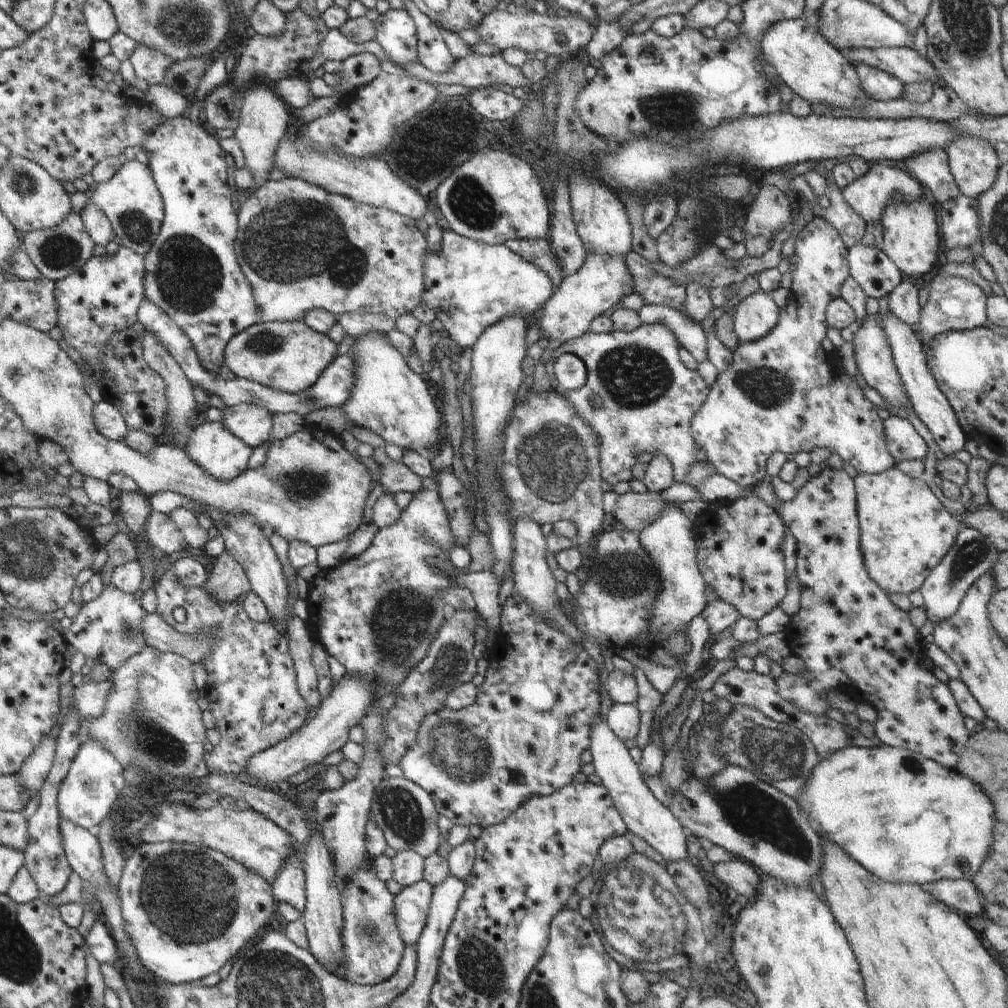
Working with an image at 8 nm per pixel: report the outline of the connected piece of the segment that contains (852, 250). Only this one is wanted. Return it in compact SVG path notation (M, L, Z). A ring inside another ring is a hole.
M862 243L854 244L848 248L848 262L850 279L854 279L859 287L872 299L884 298L902 282L902 271L888 258L888 255L871 246Z

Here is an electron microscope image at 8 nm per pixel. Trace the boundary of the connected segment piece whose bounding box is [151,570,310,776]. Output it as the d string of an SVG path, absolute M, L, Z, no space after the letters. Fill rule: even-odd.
M171 570L166 571L159 580L151 586L156 591L158 605L156 614L166 621L174 630L191 635L197 632L208 631L219 636L219 642L212 649L212 654L203 660L208 673L207 684L203 695L210 702L210 712L216 720L215 729L220 732L220 744L203 756L205 765L210 773L225 772L226 775L241 775L247 768L248 759L259 752L269 749L280 741L292 736L302 728L309 716L309 704L298 692L295 666L290 656L287 636L280 633L272 622L257 623L243 611L239 602L217 603L204 587L186 588L177 582ZM174 608L182 608L186 612L186 620L180 623L174 619Z

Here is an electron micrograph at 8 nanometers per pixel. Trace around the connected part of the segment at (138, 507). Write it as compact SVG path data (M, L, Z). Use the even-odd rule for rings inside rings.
M123 492L117 494L121 500L119 508L124 522L135 534L144 534L144 526L150 516L149 499L142 492Z

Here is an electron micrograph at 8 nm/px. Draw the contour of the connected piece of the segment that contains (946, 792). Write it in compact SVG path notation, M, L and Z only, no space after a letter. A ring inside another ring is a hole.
M878 745L877 747L848 747L835 753L832 753L827 759L820 760L813 768L810 778L806 781L803 795L796 802L803 808L807 814L812 828L817 832L820 838L828 837L834 841L843 851L847 852L854 860L858 861L868 870L888 882L912 882L912 884L924 884L924 882L936 882L936 880L973 880L975 872L980 870L989 856L989 850L993 843L993 830L997 822L995 817L995 808L990 797L982 790L979 784L976 784L970 777L954 769L942 766L920 753L891 747L888 745ZM799 799L805 799L809 802L808 806L802 806Z

